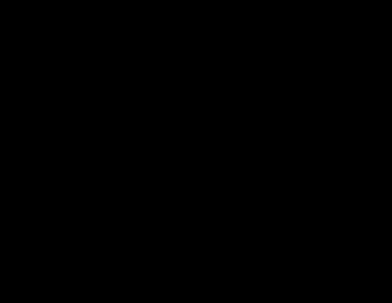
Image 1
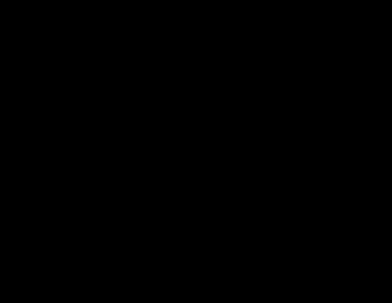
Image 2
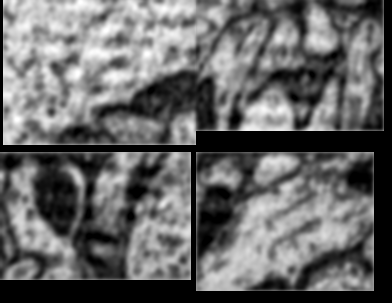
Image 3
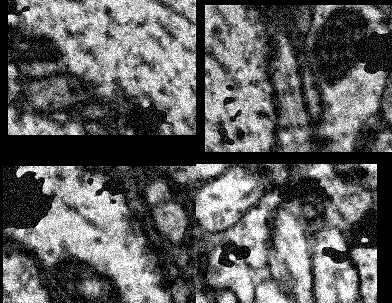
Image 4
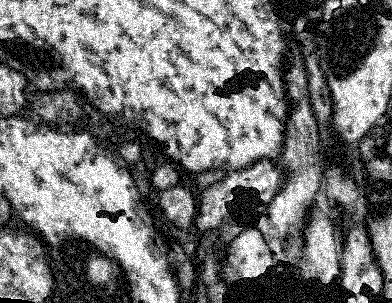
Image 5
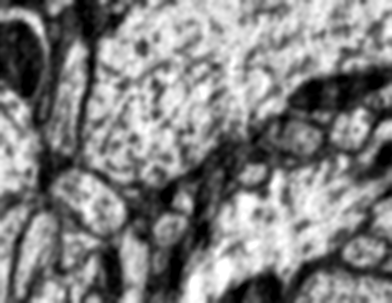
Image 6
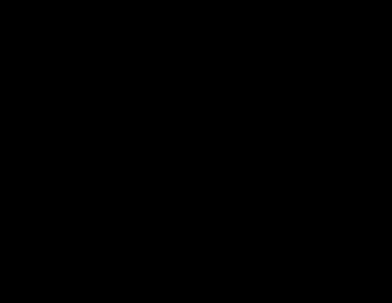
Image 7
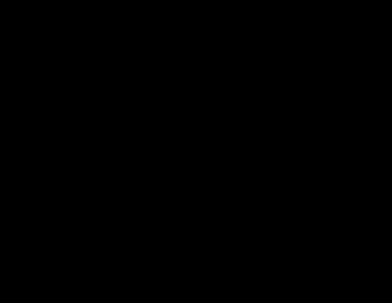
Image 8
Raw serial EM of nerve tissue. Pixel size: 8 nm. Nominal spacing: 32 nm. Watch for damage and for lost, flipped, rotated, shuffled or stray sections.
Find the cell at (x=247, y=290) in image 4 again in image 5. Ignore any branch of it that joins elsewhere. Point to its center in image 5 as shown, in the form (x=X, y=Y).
(x=249, y=262)

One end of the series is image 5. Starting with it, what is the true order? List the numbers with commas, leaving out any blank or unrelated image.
5, 4, 6, 3

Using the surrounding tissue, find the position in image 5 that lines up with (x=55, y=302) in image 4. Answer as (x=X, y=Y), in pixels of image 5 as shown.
(x=63, y=284)

